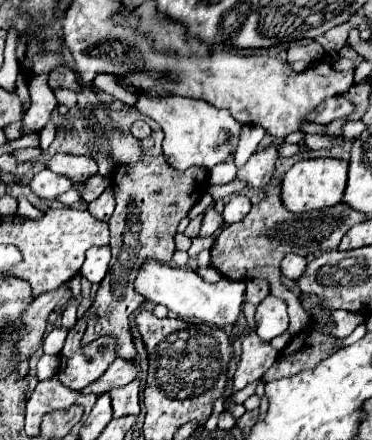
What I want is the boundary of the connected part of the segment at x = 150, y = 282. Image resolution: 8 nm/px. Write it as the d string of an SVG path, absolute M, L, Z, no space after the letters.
M148 259L142 269L138 269L138 275L134 279L134 289L152 303L160 303L168 307L176 317L184 321L202 321L216 327L234 325L242 301L244 301L244 281L232 281L232 279L220 279L218 283L206 283L198 273L192 269L180 269L176 265L164 265L156 259Z

